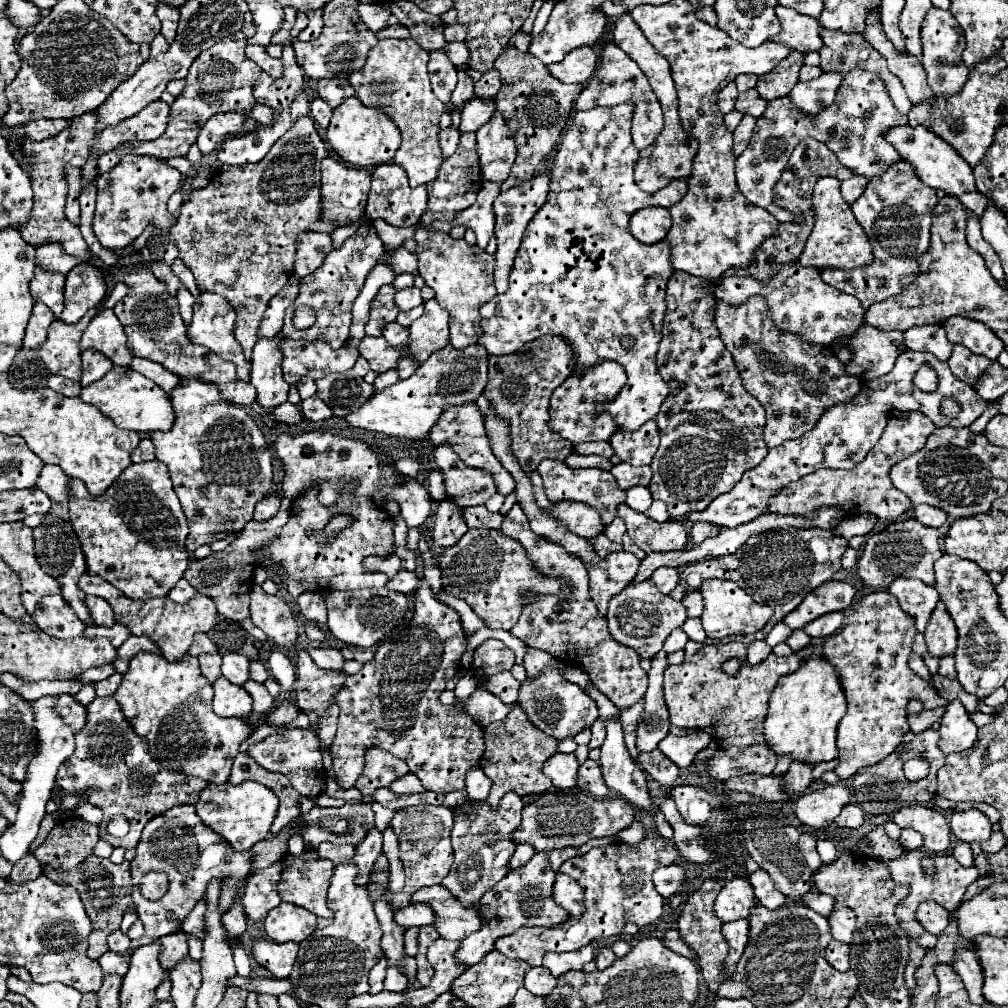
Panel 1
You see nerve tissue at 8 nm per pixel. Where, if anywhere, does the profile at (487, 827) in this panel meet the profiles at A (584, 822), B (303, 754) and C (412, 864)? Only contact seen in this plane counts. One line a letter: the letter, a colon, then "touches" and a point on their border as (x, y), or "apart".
A: touches (519, 824)
B: apart
C: touches (451, 845)

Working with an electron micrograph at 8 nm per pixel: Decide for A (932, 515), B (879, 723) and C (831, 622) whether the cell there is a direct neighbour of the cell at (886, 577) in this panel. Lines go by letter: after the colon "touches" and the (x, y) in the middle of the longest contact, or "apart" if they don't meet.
A: touches (925, 525)
B: touches (879, 589)
C: apart

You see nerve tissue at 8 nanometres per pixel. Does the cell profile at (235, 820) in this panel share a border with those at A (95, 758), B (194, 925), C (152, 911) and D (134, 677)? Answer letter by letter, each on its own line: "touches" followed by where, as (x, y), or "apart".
A: touches (199, 795)
B: apart
C: touches (217, 833)
D: touches (217, 783)

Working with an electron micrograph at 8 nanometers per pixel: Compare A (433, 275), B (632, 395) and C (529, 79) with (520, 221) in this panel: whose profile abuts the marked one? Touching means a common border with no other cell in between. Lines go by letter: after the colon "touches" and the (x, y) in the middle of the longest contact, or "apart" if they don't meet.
A: touches (493, 275)
B: touches (523, 235)
C: touches (520, 184)

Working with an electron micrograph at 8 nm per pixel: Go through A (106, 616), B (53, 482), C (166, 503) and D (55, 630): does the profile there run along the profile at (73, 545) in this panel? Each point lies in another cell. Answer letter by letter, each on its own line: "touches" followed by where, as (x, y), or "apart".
A: touches (90, 614)
B: touches (56, 516)
C: touches (79, 542)
D: touches (73, 610)

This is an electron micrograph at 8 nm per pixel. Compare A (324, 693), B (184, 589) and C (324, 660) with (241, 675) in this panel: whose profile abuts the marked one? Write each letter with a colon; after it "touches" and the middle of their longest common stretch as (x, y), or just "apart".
A: apart
B: apart
C: apart

